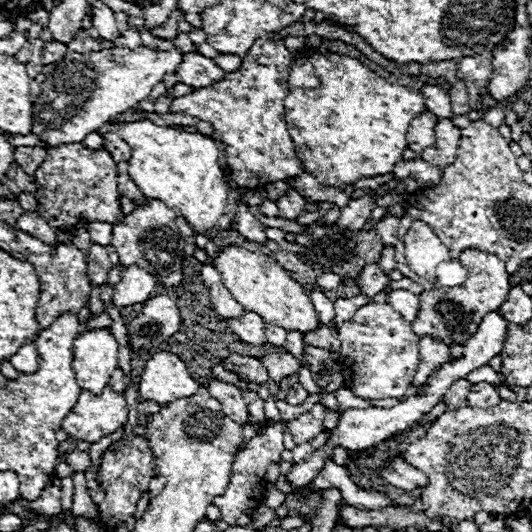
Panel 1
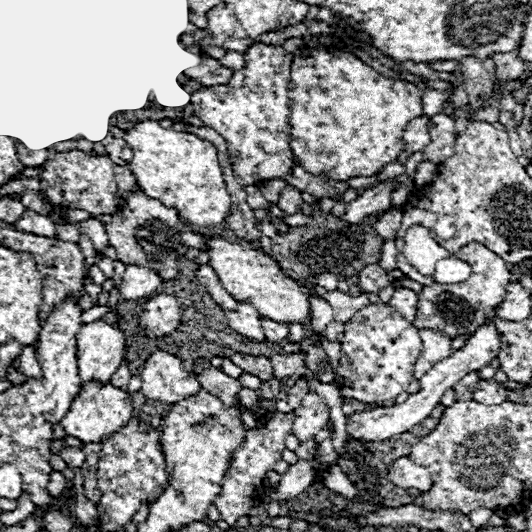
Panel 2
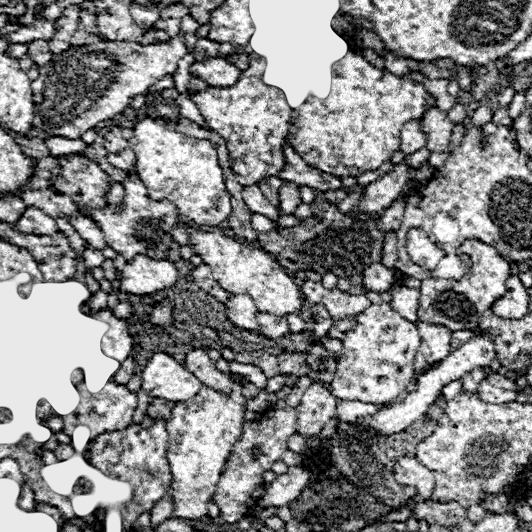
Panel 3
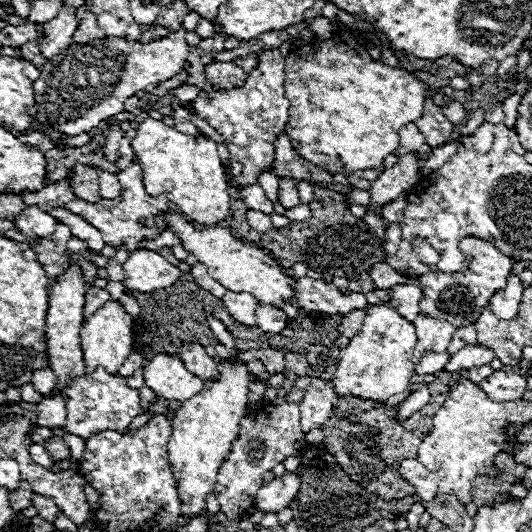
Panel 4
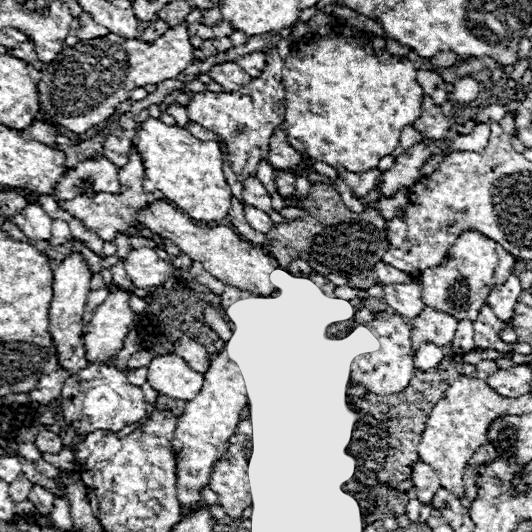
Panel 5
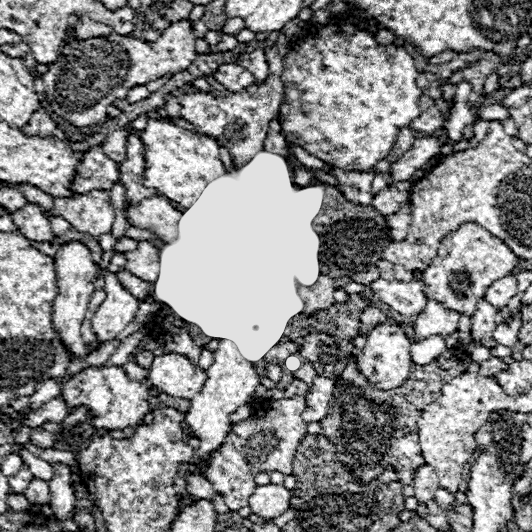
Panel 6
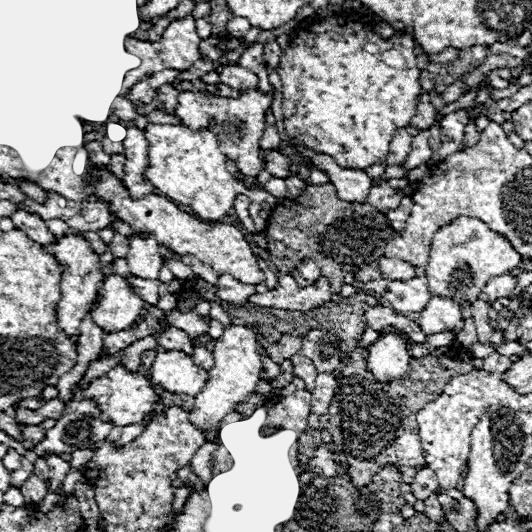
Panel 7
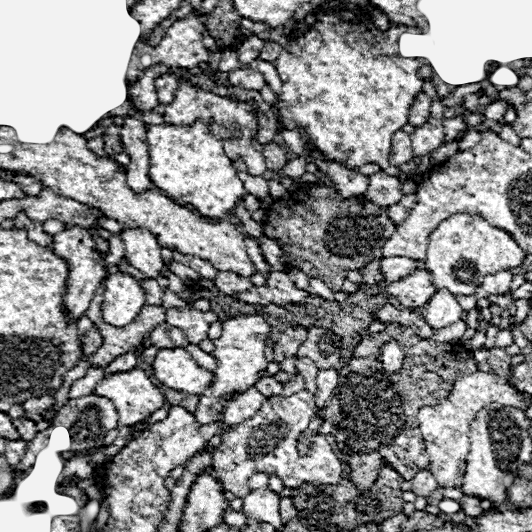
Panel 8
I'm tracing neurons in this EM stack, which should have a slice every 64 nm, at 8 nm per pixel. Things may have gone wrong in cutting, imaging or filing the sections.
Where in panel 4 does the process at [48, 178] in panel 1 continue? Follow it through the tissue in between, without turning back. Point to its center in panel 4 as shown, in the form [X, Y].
[86, 179]

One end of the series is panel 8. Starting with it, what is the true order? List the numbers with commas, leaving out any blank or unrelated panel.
8, 7, 6, 5, 4, 3, 2, 1

